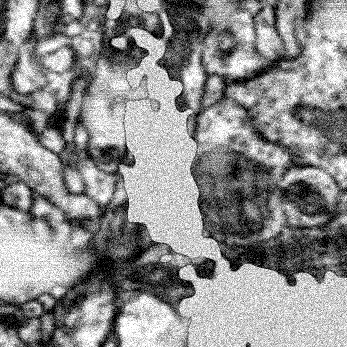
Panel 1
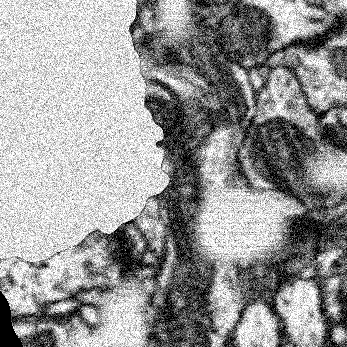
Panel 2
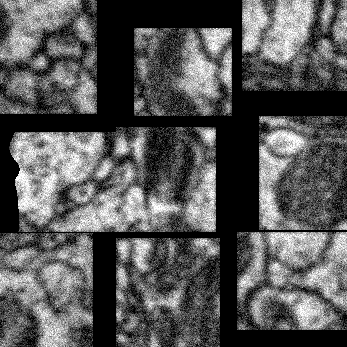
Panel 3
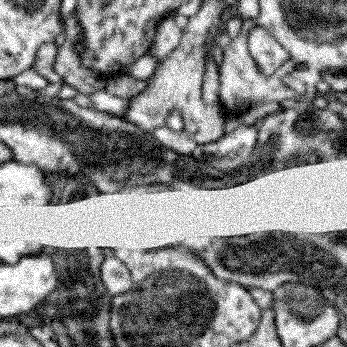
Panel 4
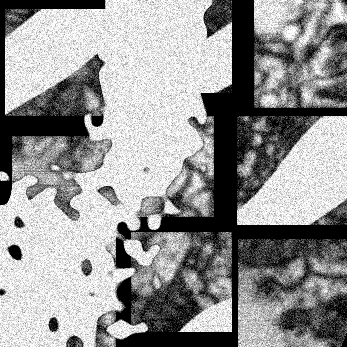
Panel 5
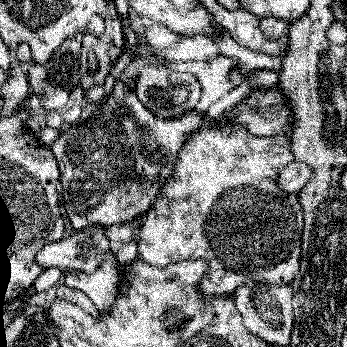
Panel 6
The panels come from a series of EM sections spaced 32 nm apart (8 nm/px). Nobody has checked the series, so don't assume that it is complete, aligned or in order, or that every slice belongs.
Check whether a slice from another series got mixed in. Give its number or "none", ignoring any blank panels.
none

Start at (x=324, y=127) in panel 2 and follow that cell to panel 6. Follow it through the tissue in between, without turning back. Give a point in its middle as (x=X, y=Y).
(x=267, y=312)

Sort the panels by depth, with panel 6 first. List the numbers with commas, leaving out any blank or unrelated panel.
6, 5, 1, 3, 4, 2

